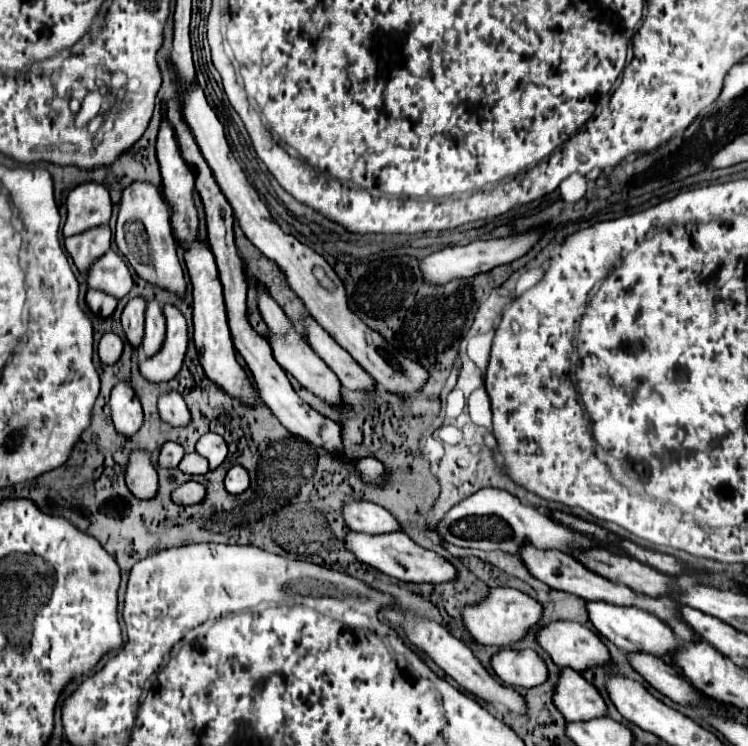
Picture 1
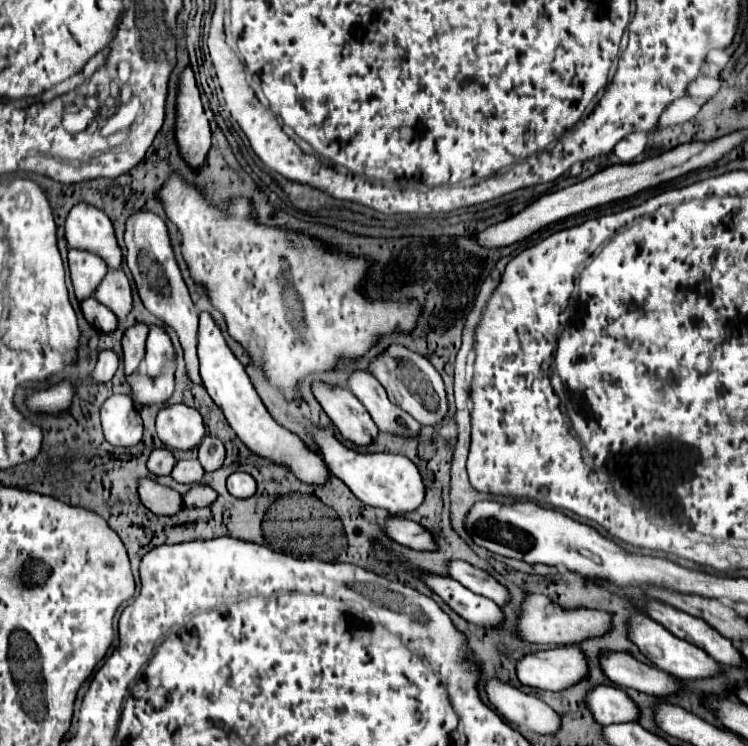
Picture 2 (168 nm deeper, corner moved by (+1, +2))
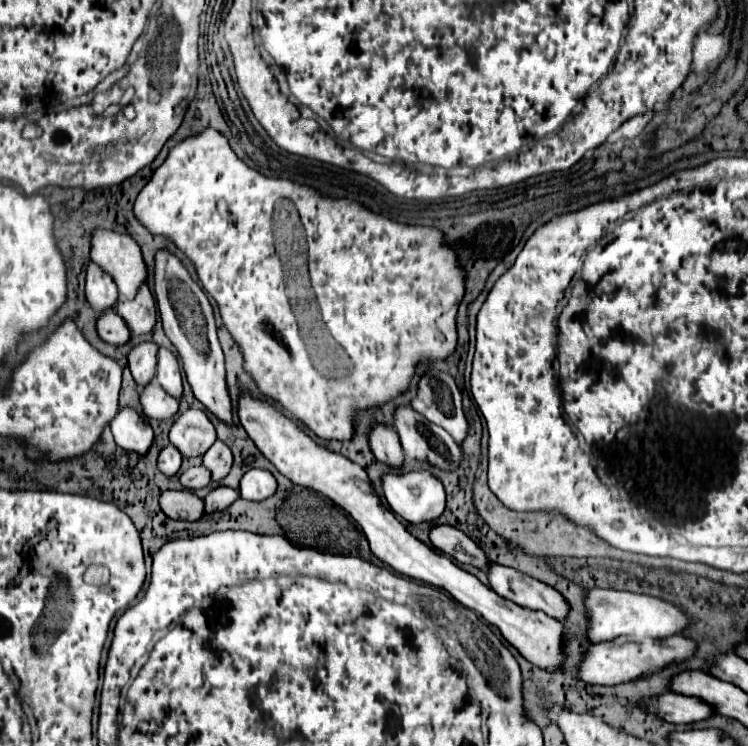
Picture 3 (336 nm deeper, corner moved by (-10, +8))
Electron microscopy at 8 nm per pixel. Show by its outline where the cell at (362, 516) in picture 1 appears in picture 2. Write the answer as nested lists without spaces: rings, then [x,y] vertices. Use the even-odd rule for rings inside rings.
[[[397,516],[387,518],[383,524],[383,534],[389,540],[413,550],[435,550],[431,534],[421,524],[407,518],[397,518]]]

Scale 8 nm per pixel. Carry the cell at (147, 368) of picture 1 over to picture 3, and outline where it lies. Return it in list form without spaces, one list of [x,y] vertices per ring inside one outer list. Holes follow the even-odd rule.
[[[150,382],[140,394],[142,412],[146,418],[168,420],[178,412],[178,400],[166,394],[156,382]]]

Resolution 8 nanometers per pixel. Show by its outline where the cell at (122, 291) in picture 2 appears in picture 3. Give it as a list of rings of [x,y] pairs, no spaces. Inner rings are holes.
[[[146,286],[138,290],[134,300],[118,300],[116,310],[134,336],[148,334],[156,324],[156,302]]]

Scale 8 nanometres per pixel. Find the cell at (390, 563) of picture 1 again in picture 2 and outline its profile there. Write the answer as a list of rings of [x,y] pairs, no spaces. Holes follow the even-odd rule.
[[[451,560],[445,564],[447,568],[447,576],[461,582],[463,586],[467,586],[471,592],[485,596],[489,600],[493,600],[495,604],[503,606],[509,598],[509,592],[505,586],[501,586],[495,578],[491,578],[487,572],[467,564],[467,562],[459,562],[459,560]]]

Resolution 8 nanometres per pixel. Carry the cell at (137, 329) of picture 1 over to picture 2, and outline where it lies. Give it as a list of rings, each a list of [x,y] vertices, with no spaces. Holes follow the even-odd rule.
[[[135,322],[131,328],[127,328],[123,336],[123,360],[125,360],[125,374],[133,374],[145,356],[145,338],[147,338],[147,326],[143,322]]]

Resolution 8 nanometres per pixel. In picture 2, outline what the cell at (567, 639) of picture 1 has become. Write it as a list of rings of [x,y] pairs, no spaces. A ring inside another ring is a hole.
[[[601,652],[599,666],[603,674],[617,686],[629,686],[653,696],[667,696],[679,690],[679,684],[667,672],[637,662],[625,652]]]

